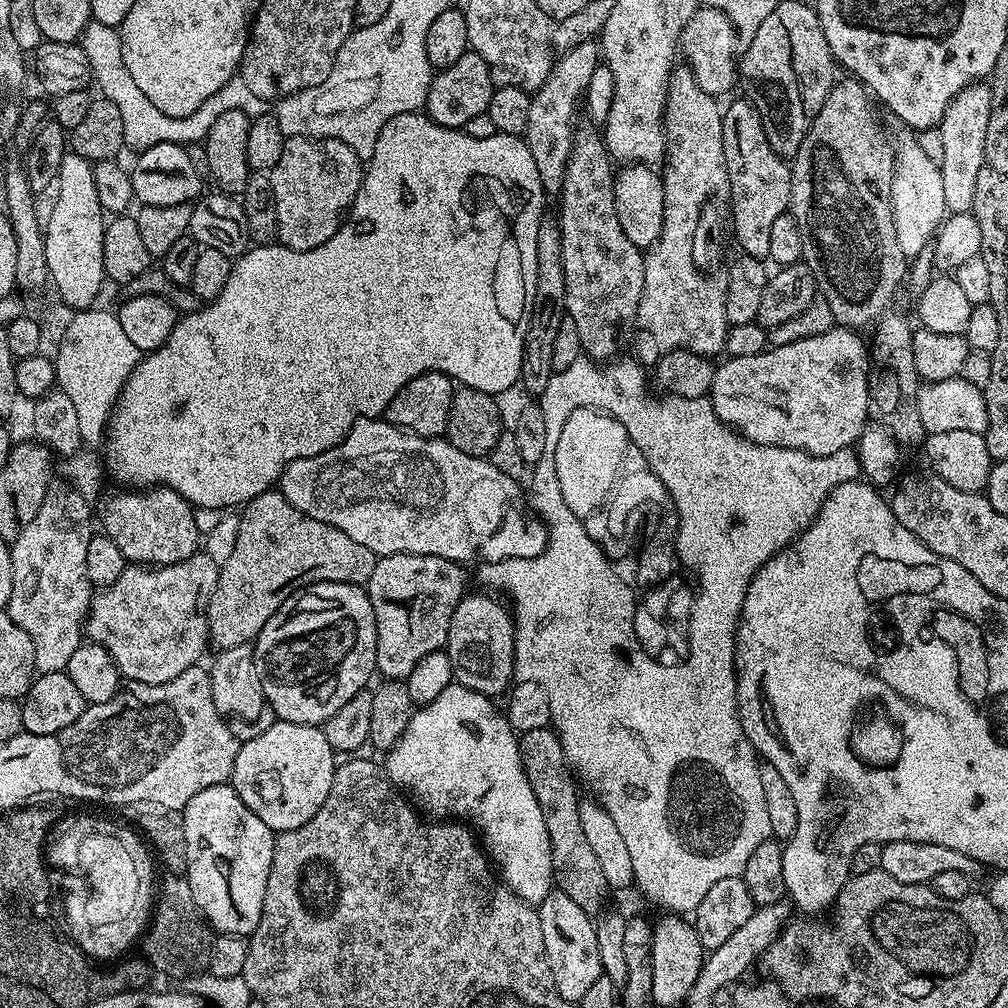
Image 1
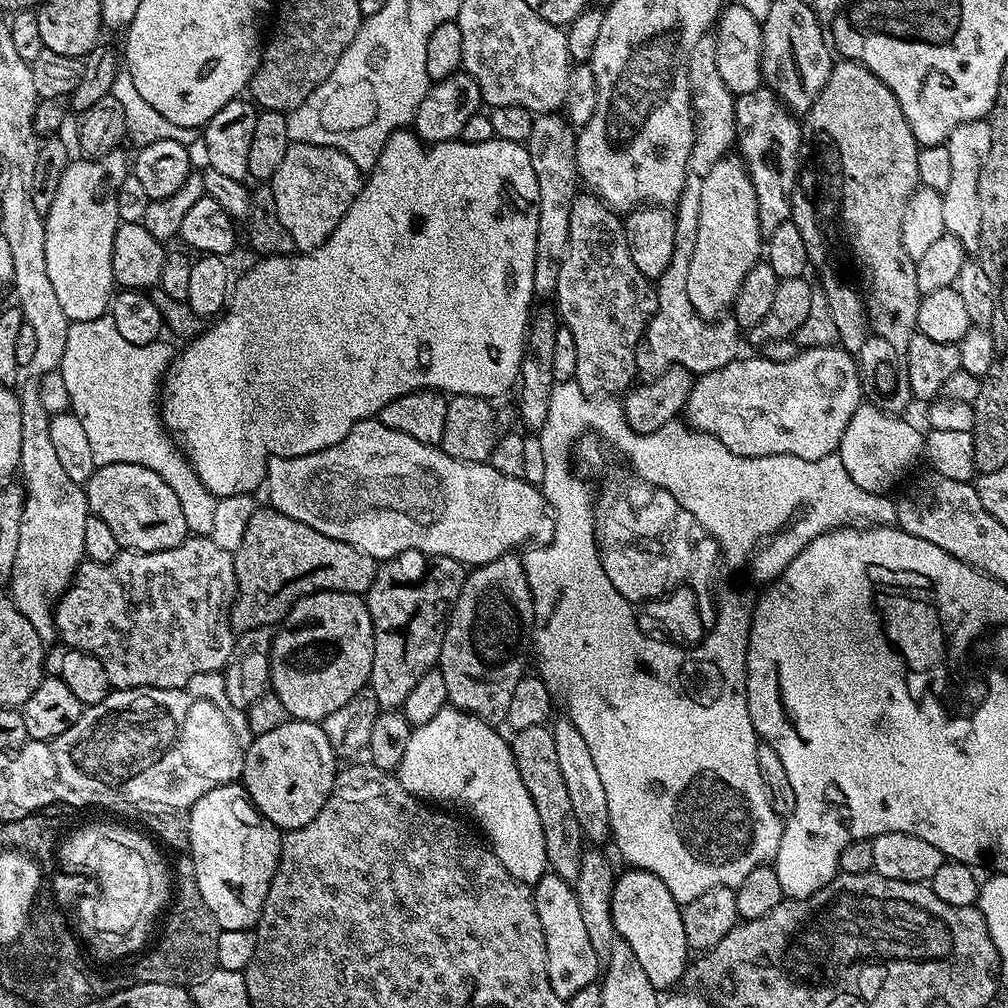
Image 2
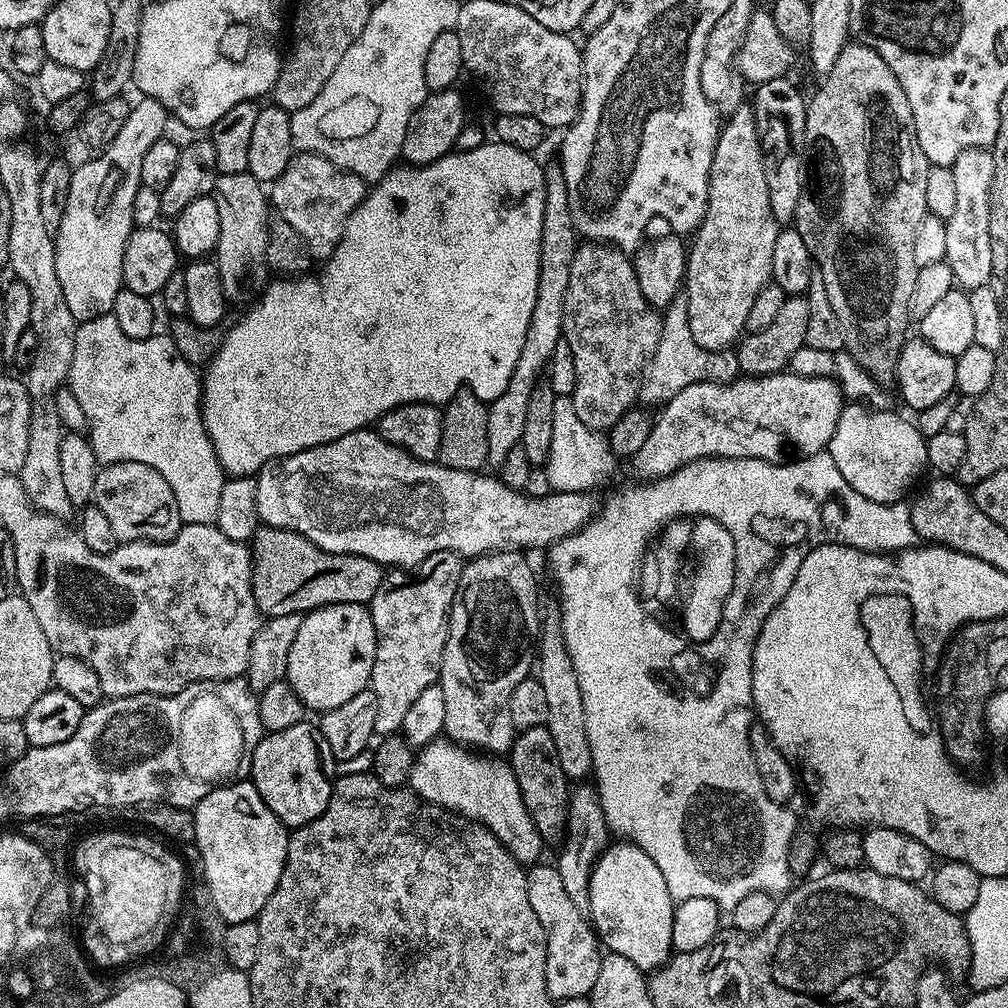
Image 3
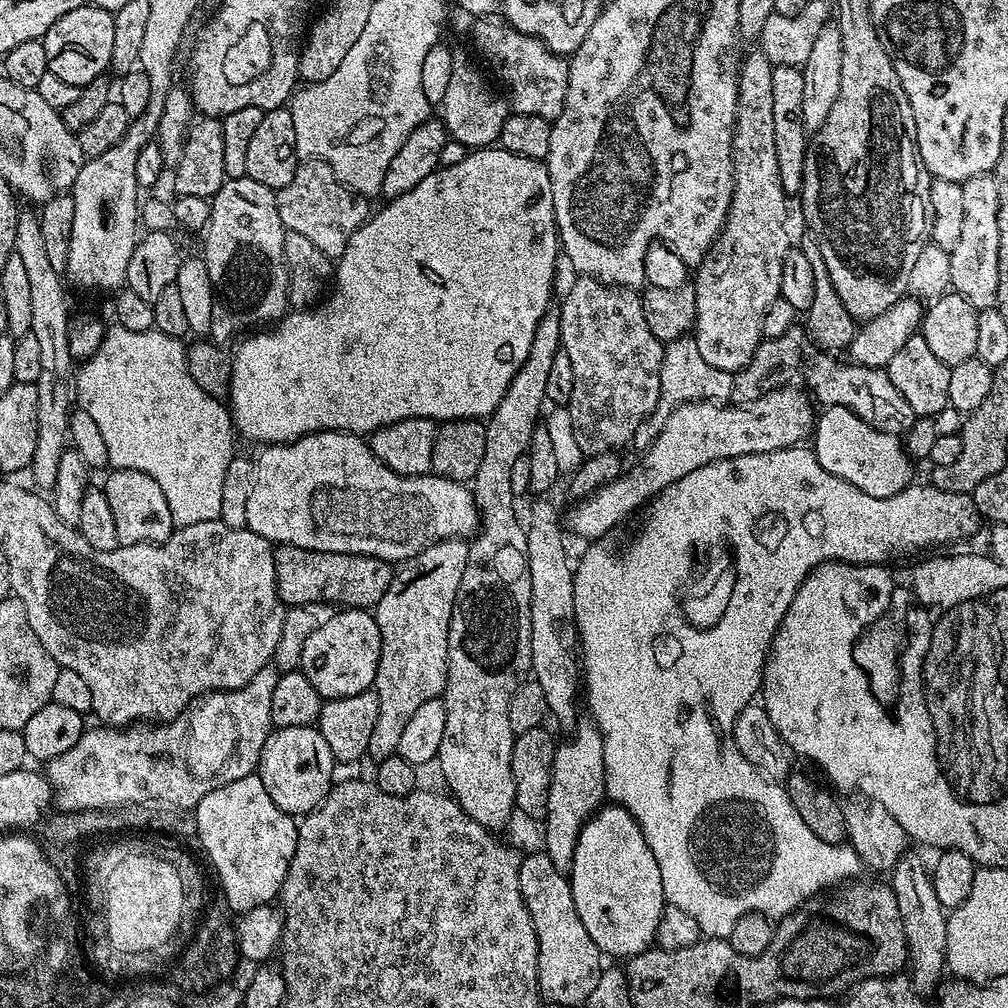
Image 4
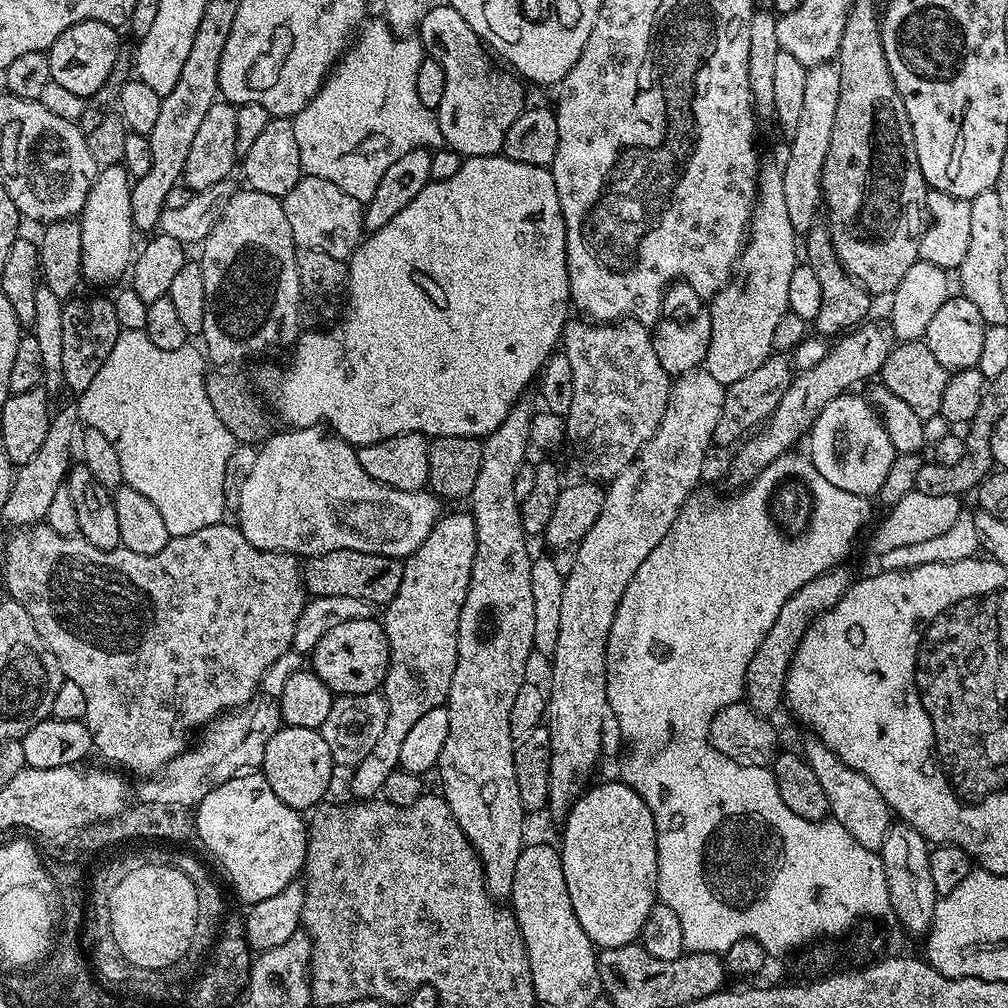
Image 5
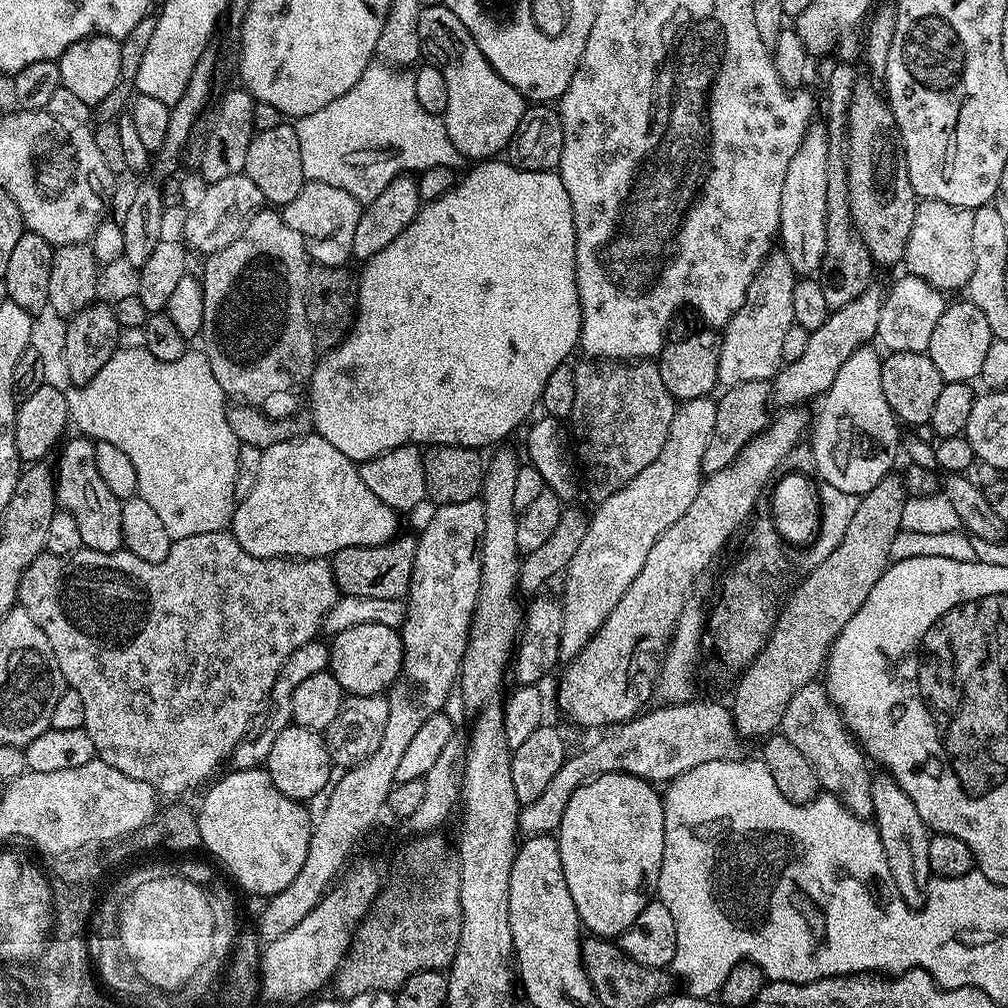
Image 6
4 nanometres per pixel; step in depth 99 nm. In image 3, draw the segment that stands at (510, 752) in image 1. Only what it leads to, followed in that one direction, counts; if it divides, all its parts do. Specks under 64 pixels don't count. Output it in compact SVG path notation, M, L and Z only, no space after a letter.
M437 738L415 753L410 788L417 796L430 801L431 804L438 804L441 808L447 808L449 812L464 816L467 820L490 829L500 839L502 846L510 850L510 854L519 864L531 866L541 859L540 851L545 851L546 845L526 810L526 802L522 802L522 790L518 790L518 778L514 778L511 763L504 761L503 764L500 760L503 759L493 758L488 754L477 754L475 751L452 743L447 738Z

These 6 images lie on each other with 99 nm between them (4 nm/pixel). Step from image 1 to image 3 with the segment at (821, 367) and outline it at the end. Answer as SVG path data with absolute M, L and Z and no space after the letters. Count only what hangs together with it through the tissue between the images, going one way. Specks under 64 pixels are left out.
M785 370L783 372L775 372L769 376L749 376L737 378L731 382L717 382L714 380L703 380L702 382L694 382L690 386L686 386L686 390L678 390L678 394L674 394L674 398L670 398L667 404L659 409L660 417L657 415L652 422L650 430L650 438L646 438L646 442L642 445L642 450L638 450L636 456L631 457L630 464L634 471L640 475L639 479L644 482L658 480L662 476L668 476L674 470L678 470L682 466L686 466L695 460L704 460L708 456L725 456L726 458L754 458L755 460L774 460L777 462L787 462L793 458L801 456L813 456L827 449L830 438L834 436L834 426L838 426L838 418L842 414L846 403L846 397L843 390L834 379L829 376L804 377Z

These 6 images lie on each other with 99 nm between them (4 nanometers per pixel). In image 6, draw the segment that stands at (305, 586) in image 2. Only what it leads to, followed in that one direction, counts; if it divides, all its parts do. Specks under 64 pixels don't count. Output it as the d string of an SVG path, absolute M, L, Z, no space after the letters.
M397 535L396 539L378 546L350 546L330 557L337 593L358 598L394 598L404 600L414 574L417 537Z

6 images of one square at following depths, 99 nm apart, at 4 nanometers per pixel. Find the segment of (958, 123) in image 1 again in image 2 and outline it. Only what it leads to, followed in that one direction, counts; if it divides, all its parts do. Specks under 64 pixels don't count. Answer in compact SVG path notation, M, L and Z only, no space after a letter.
M987 119L971 120L954 129L946 141L950 150L950 183L942 193L942 222L945 233L958 242L962 242L965 253L976 254L980 251L980 231L982 230L982 210L978 206L978 178L982 174L982 166L986 162L986 154L990 154L990 123Z

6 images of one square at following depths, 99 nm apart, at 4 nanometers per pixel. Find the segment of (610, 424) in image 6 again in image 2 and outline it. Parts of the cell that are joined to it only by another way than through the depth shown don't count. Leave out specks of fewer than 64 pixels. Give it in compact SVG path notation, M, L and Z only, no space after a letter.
M591 194L577 195L574 206L570 210L570 242L566 246L566 258L562 258L562 270L558 270L558 282L556 283L556 291L554 293L555 300L554 308L558 313L559 319L562 321L563 327L568 328L570 334L574 334L574 347L578 350L578 366L576 367L575 379L578 387L586 395L593 398L612 398L617 394L629 391L638 376L636 371L636 353L644 339L644 333L648 330L648 323L652 321L652 316L656 312L656 289L653 281L644 277L642 270L638 270L638 266L634 266L634 258L630 258L630 246L626 242L623 219L597 196Z

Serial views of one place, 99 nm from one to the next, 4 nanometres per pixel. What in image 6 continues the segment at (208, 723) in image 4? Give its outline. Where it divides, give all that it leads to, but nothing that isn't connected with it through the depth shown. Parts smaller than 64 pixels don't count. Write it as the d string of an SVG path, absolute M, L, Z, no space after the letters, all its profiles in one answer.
M317 638L306 642L306 646L294 650L294 654L290 654L290 658L286 658L286 662L272 687L270 700L271 703L274 702L276 705L272 709L269 707L267 710L261 710L253 718L248 732L244 735L243 740L240 741L240 745L233 750L230 757L230 764L233 769L259 768L267 761L270 750L274 746L274 738L278 738L280 731L292 724L292 699L298 682L310 678L310 674L318 674L329 667L328 653L330 648L325 641L324 644L322 641L323 639Z

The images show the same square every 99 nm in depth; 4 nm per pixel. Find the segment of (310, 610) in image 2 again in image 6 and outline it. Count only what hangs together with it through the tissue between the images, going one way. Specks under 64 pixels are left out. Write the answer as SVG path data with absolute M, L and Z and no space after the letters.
M363 624L362 626L350 626L350 630L342 630L336 636L331 637L328 662L332 676L338 678L338 686L342 686L347 695L379 696L387 693L392 683L398 678L403 653L404 647L397 629L381 624Z

